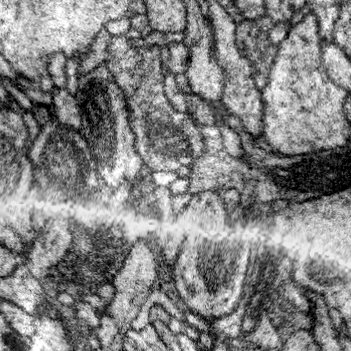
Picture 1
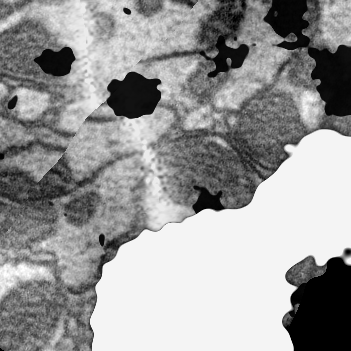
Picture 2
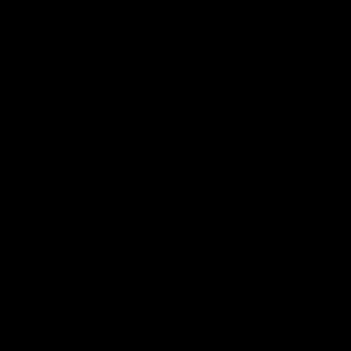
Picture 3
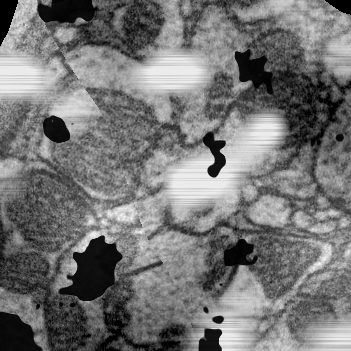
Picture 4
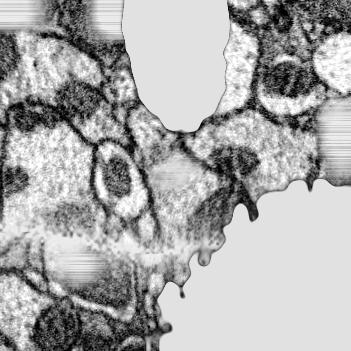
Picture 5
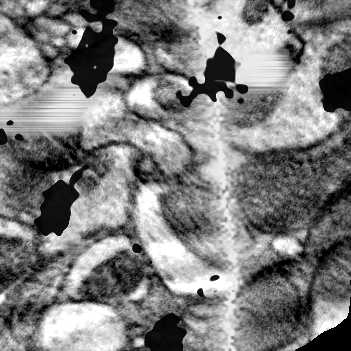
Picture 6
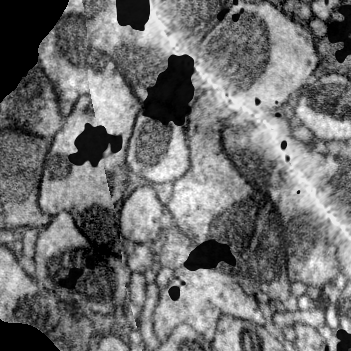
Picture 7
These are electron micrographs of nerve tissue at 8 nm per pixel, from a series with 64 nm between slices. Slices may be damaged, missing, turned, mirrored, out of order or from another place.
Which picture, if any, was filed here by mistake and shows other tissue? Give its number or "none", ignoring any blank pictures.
1

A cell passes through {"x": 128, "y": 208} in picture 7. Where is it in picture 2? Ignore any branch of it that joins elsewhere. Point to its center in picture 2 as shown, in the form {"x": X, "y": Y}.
{"x": 28, "y": 104}

